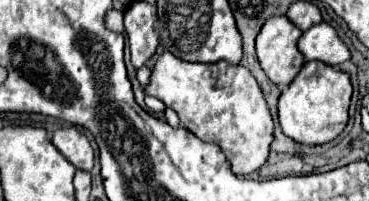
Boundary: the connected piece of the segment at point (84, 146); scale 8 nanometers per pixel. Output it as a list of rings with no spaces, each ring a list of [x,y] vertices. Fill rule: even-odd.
[[[75,126],[71,128],[61,128],[53,134],[53,146],[79,170],[89,172],[93,168],[93,148],[87,140],[87,136],[77,130]]]

